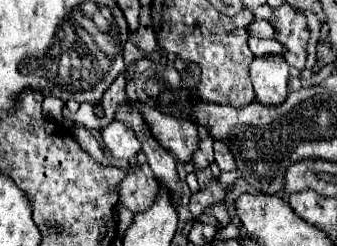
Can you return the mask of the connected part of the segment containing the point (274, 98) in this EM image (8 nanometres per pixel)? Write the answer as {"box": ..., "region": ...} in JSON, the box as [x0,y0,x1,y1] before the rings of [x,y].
{"box":[249,53,289,105],"region":[[[267,53],[257,57],[249,65],[249,75],[255,87],[255,97],[263,105],[277,105],[287,97],[287,79],[289,79],[289,65],[281,61],[281,57]]]}

